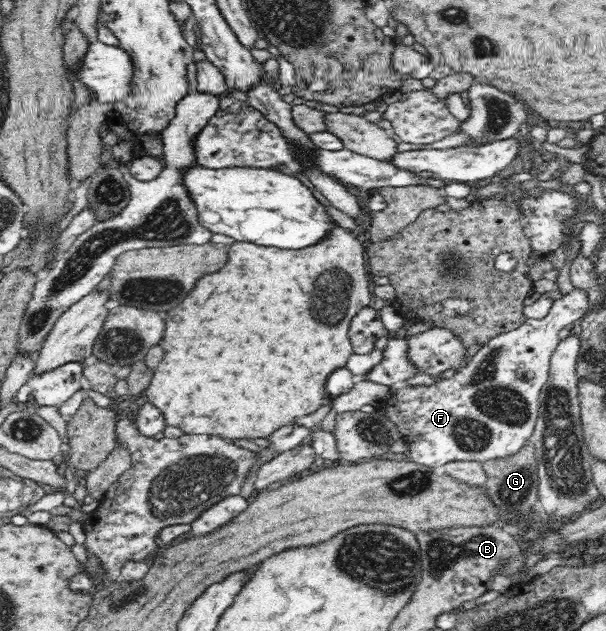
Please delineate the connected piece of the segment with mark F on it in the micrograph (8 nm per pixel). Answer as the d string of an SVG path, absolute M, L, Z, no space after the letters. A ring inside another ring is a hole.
M574 287L572 292L553 301L546 317L540 320L527 318L516 329L509 329L490 338L490 341L469 359L468 365L449 378L435 381L430 387L394 388L390 397L379 408L397 426L402 439L406 439L412 461L440 471L450 461L479 461L488 464L493 460L514 456L528 440L531 440L535 432L539 398L550 374L552 353L561 340L558 332L568 325L571 326L576 319L586 317L589 305L587 293Z

